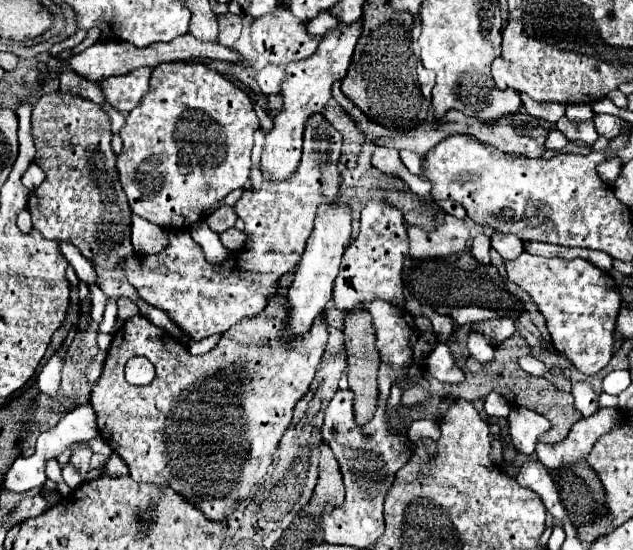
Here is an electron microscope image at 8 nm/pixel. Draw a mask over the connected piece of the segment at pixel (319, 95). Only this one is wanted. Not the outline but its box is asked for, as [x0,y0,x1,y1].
[262,18,362,182]

